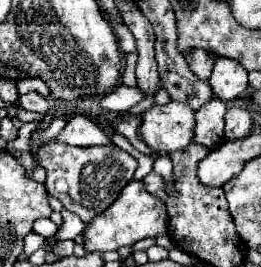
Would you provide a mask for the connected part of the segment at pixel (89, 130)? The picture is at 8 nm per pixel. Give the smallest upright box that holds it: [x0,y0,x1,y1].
[51,114,109,148]

